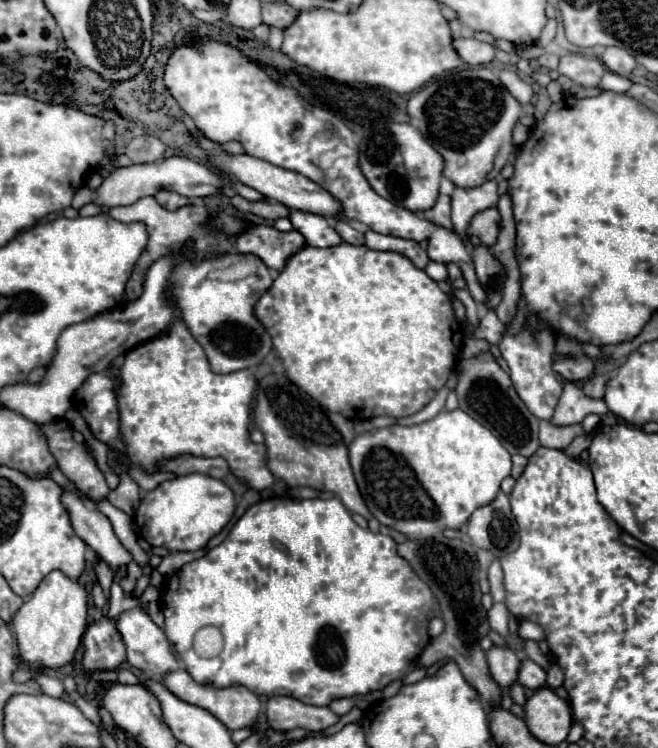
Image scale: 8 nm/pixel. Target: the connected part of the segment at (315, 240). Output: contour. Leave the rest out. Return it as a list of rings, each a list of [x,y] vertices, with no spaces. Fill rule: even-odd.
[[[292,210],[288,218],[292,222],[292,228],[298,230],[306,238],[308,246],[328,248],[328,246],[336,246],[342,242],[342,238],[332,228],[332,222],[320,214]]]

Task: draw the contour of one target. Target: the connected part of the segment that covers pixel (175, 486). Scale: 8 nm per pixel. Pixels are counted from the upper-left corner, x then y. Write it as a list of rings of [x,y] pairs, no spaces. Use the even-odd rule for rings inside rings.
[[[186,474],[150,490],[134,514],[134,524],[150,546],[164,546],[170,552],[194,552],[204,548],[230,522],[232,514],[234,494],[222,480]]]

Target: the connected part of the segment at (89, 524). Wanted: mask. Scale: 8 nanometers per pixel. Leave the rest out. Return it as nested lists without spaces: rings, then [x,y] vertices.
[[[64,492],[62,502],[72,518],[76,534],[100,556],[100,560],[108,564],[114,576],[122,578],[118,570],[132,560],[132,554],[116,538],[110,520],[96,510],[92,500],[80,500],[72,492]]]

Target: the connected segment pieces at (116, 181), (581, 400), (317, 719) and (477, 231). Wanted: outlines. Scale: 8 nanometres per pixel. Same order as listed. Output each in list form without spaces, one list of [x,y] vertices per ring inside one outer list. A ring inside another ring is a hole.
[[[174,156],[174,158],[154,162],[154,164],[134,164],[126,168],[116,168],[94,190],[96,192],[94,204],[106,206],[106,208],[128,206],[144,196],[154,196],[158,190],[172,190],[186,198],[204,198],[204,196],[212,196],[220,186],[222,186],[222,180],[208,166],[194,162],[190,158],[184,158],[184,156]]]
[[[566,382],[564,392],[560,396],[560,402],[556,406],[556,412],[550,420],[550,424],[570,426],[570,424],[582,422],[590,412],[598,414],[598,416],[604,416],[608,412],[608,406],[604,404],[604,400],[594,400],[594,398],[584,396],[580,384]]]
[[[272,696],[266,702],[266,722],[274,730],[304,728],[308,732],[322,732],[338,720],[330,708],[310,706],[290,696]]]
[[[488,208],[484,212],[478,212],[472,218],[472,224],[468,226],[468,238],[474,246],[492,246],[496,242],[500,230],[500,214],[496,208]]]

